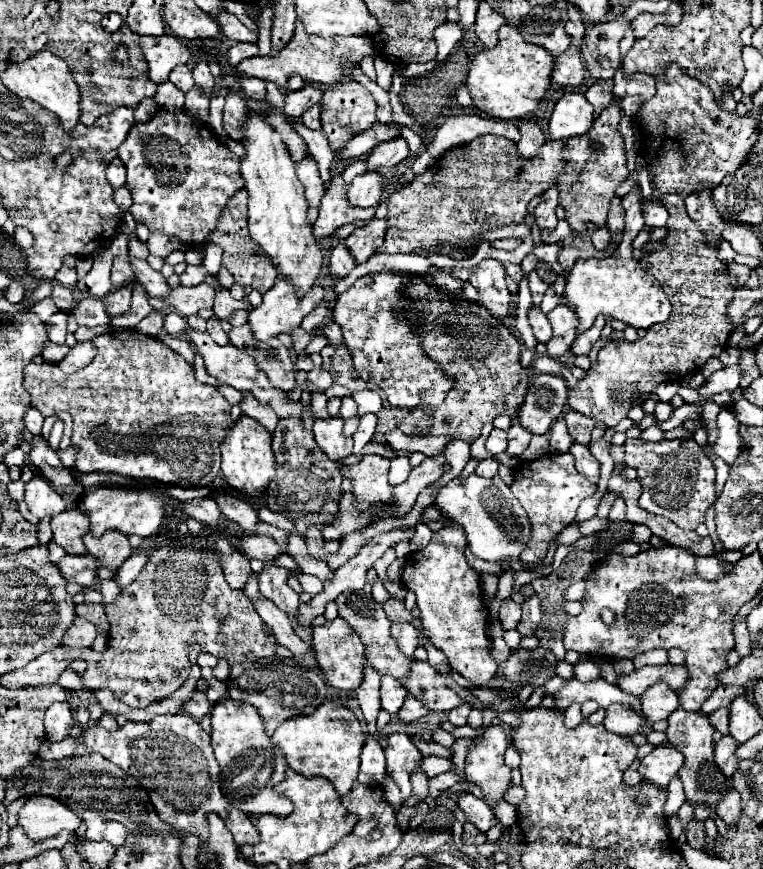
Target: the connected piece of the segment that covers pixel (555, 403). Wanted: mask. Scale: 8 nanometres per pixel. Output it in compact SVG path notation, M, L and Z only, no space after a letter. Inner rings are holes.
M539 374L531 378L525 404L521 408L519 424L531 434L547 434L551 424L567 408L565 396L569 394L567 384L561 376Z

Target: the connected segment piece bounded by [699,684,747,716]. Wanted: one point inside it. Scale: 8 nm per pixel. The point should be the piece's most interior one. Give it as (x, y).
(721, 698)

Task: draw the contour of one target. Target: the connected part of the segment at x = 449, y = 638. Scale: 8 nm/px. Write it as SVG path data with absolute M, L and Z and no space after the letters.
M447 524L437 530L431 542L409 554L403 568L403 584L417 594L423 628L435 648L443 650L451 668L471 684L487 686L497 674L497 662L489 654L487 608L481 594L479 574L465 560L467 536L459 524Z

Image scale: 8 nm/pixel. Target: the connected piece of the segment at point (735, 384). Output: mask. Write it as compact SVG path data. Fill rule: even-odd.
M729 366L729 368L723 368L723 370L717 370L713 372L705 382L703 386L699 386L699 400L705 400L717 392L733 392L739 388L739 378L741 378L741 372L739 372L739 366Z

